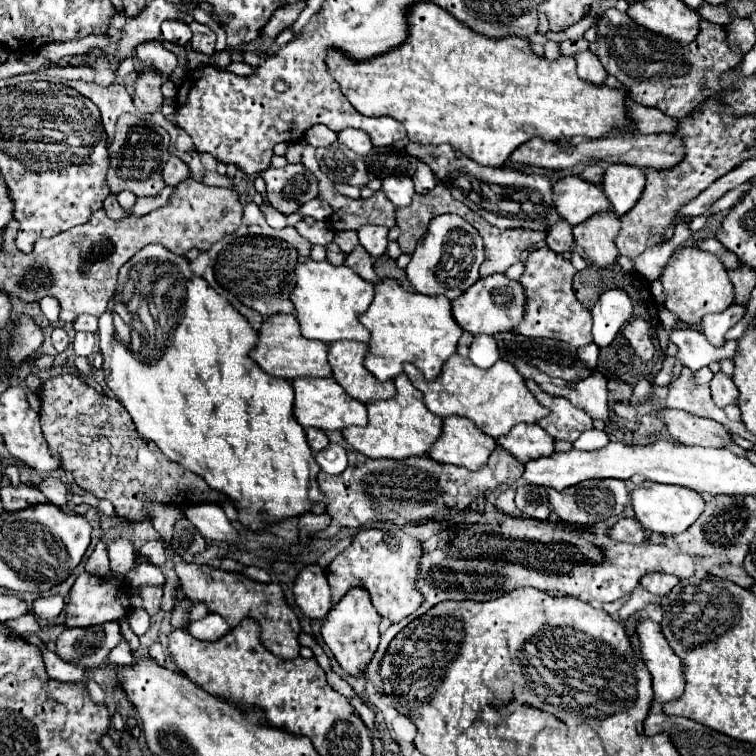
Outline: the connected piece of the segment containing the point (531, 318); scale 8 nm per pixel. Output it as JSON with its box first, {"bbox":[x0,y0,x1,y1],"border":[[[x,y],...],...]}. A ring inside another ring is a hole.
{"bbox":[514,248,592,346],"border":[[[550,248],[532,250],[528,254],[526,270],[520,276],[520,282],[526,290],[526,298],[528,298],[526,316],[514,332],[532,336],[532,338],[542,336],[542,338],[564,340],[572,346],[584,346],[584,344],[592,342],[592,338],[590,338],[592,316],[590,316],[590,310],[586,310],[572,292],[572,276],[576,274],[576,269],[570,264],[570,261],[564,260],[560,254],[552,252]]]}

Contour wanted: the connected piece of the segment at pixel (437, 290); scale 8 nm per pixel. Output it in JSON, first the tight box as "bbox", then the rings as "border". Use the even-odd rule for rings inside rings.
{"bbox":[406,214,484,300],"border":[[[444,214],[430,220],[426,236],[418,242],[410,264],[406,266],[406,276],[410,284],[416,288],[416,292],[428,296],[444,294],[448,300],[454,300],[478,280],[478,268],[482,262],[484,262],[484,244],[478,230],[458,214]],[[448,260],[450,272],[446,270]]]}

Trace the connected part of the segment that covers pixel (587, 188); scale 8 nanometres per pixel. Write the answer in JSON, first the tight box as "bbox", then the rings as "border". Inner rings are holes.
{"bbox":[554,176,612,226],"border":[[[566,176],[554,184],[554,204],[558,214],[572,226],[582,224],[592,214],[612,210],[604,190],[580,176]]]}

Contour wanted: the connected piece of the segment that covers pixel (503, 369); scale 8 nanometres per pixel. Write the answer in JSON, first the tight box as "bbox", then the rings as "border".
{"bbox":[404,354,550,438],"border":[[[454,354],[446,360],[442,374],[434,382],[428,382],[426,378],[422,378],[422,372],[412,364],[404,366],[404,372],[410,378],[410,382],[424,394],[426,406],[436,416],[440,418],[464,416],[472,420],[488,436],[494,436],[494,438],[508,434],[510,428],[520,422],[536,424],[540,418],[550,414],[550,410],[546,410],[546,406],[542,406],[534,398],[534,394],[528,390],[522,374],[518,374],[518,370],[506,360],[498,360],[492,368],[482,370],[474,366],[470,358]]]}

